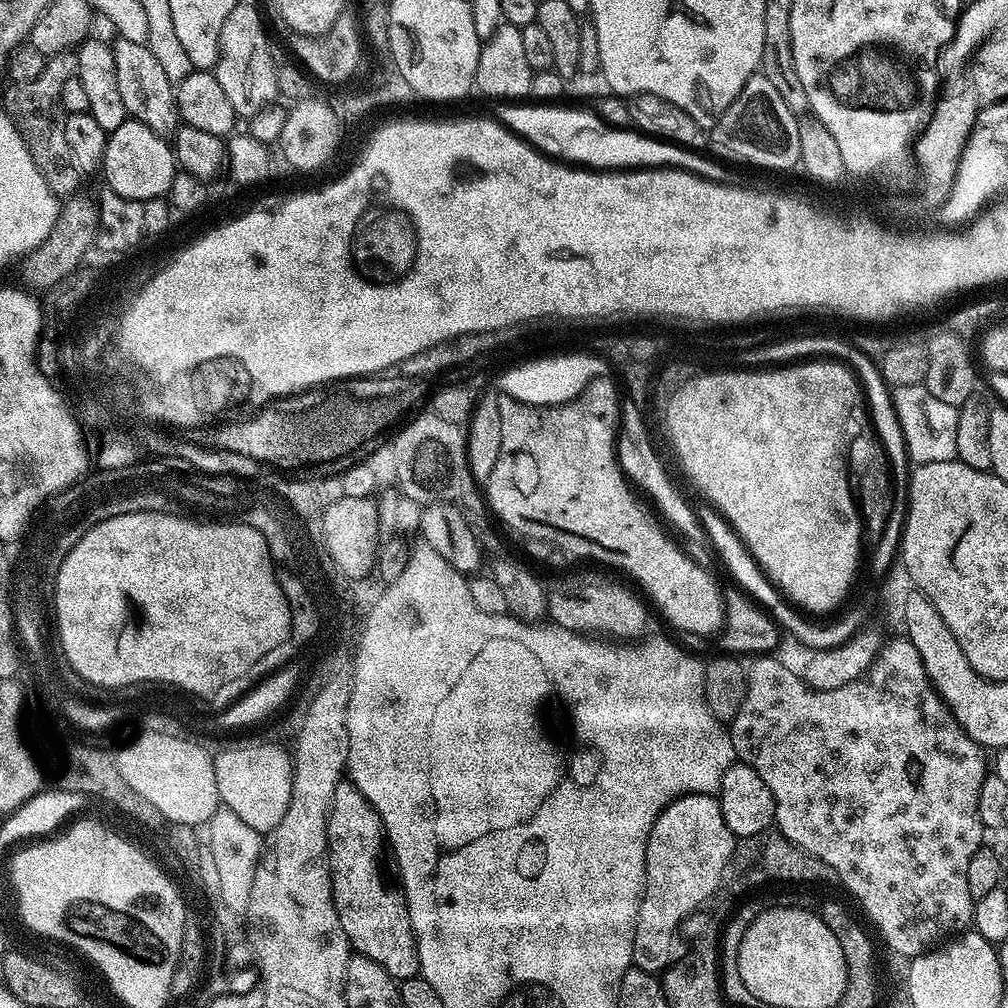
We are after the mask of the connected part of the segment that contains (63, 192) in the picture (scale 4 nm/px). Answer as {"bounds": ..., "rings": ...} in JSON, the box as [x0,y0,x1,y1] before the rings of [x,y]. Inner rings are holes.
{"bounds":[2,51,82,198],"rings":[[[75,51],[60,52],[57,56],[49,56],[45,59],[42,72],[36,78],[30,78],[30,82],[7,85],[8,89],[4,92],[4,104],[2,104],[3,111],[11,116],[24,136],[24,141],[42,178],[46,178],[46,186],[50,186],[50,190],[58,198],[71,197],[75,193],[72,191],[82,180],[81,172],[70,158],[70,149],[66,142],[66,130],[64,129],[65,113],[60,107],[62,85],[66,83],[66,78],[74,75],[76,75]]]}

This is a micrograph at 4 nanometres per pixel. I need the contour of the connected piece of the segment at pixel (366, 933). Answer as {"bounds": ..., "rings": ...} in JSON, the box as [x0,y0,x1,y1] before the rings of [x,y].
{"bounds":[328,782,420,982],"rings":[[[351,782],[339,784],[334,794],[328,815],[328,862],[338,918],[353,949],[378,962],[397,982],[420,975],[416,931],[412,929],[404,889],[390,863],[384,823],[372,803]]]}

